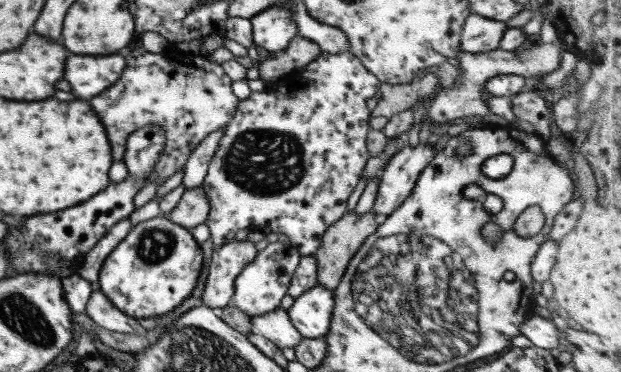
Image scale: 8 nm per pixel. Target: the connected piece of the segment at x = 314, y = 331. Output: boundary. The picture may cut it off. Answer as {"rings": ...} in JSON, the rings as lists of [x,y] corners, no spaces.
{"rings":[[[316,285],[293,299],[286,312],[301,337],[318,338],[327,333],[333,306],[333,291]]]}

